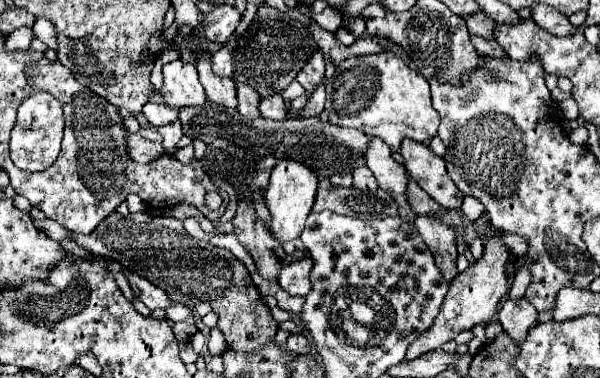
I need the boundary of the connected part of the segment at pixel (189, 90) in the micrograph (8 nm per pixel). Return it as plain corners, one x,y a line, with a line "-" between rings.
184,60
164,64
164,86
160,88
160,94
162,100
176,110
180,106
200,106
206,100
196,66

